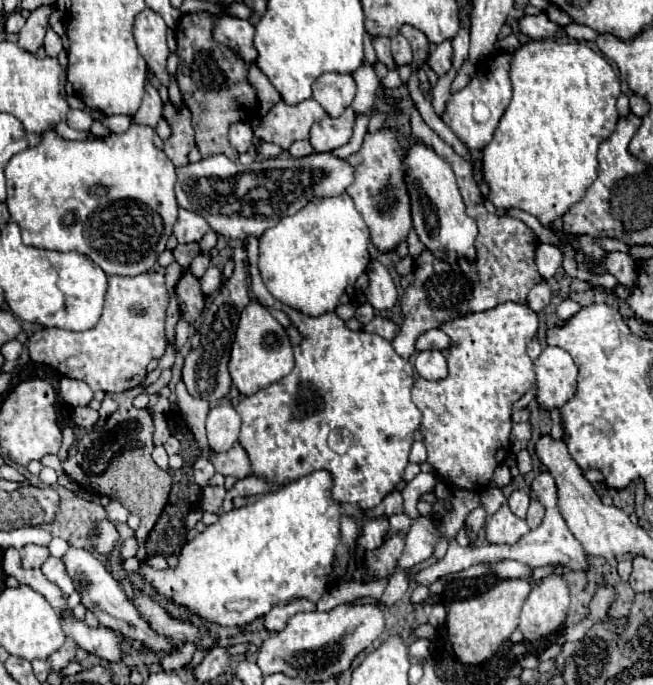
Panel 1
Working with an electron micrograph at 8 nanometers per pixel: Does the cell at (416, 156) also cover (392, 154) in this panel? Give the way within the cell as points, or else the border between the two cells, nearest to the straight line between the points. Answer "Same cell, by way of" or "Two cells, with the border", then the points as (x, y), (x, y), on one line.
Two cells, with the border (412, 139), (412, 143), (405, 153), (403, 165), (406, 167), (404, 180), (410, 199), (413, 228)

